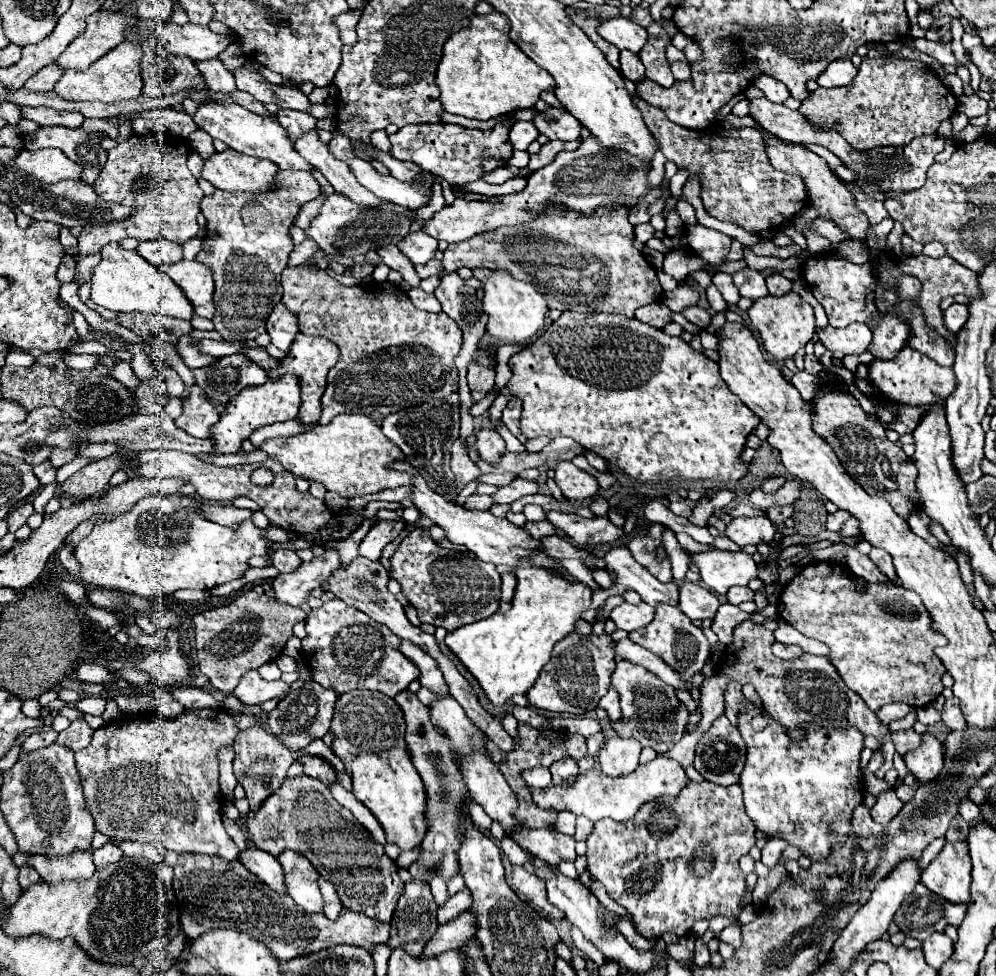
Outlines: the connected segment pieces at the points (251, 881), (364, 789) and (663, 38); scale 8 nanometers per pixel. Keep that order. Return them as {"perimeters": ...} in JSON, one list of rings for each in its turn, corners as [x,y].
{"perimeters":[[[[163,852],[163,856],[165,862],[175,870],[173,888],[181,908],[179,920],[183,924],[183,932],[189,938],[197,938],[211,928],[233,928],[267,944],[279,960],[313,954],[337,944],[363,946],[371,952],[373,944],[389,940],[389,924],[369,920],[369,916],[345,910],[333,922],[325,914],[309,914],[303,908],[297,908],[291,896],[273,892],[239,860],[225,860],[225,870],[217,870],[217,866],[211,866],[209,860],[221,860],[221,856],[201,856],[187,852]]],[[[373,690],[339,694],[331,732],[335,734],[331,750],[351,774],[353,794],[377,816],[387,834],[387,842],[397,844],[401,850],[419,846],[427,830],[423,822],[425,788],[403,740],[405,718],[397,702],[391,696]]],[[[651,24],[647,28],[649,32],[649,40],[645,44],[645,48],[639,52],[639,58],[645,66],[645,74],[649,80],[657,82],[663,88],[671,88],[673,86],[673,74],[669,70],[669,62],[665,58],[665,44],[667,44],[667,34],[661,28],[661,24]]]]}

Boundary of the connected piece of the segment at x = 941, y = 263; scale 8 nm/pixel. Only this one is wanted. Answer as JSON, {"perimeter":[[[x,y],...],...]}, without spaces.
{"perimeter":[[[907,256],[903,260],[897,262],[899,268],[903,268],[903,272],[917,276],[923,284],[921,290],[921,298],[919,298],[919,306],[927,318],[927,324],[931,328],[935,328],[937,332],[941,332],[941,336],[945,336],[951,344],[955,344],[955,334],[947,332],[947,328],[943,326],[943,312],[939,310],[939,302],[947,296],[955,296],[955,294],[965,294],[965,296],[979,296],[979,288],[977,288],[977,274],[965,266],[961,266],[959,262],[955,262],[951,256],[943,256],[939,260],[929,258],[929,256]]]}

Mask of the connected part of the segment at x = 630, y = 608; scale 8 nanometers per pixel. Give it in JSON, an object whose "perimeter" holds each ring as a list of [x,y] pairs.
{"perimeter":[[[641,602],[639,606],[633,606],[633,604],[619,604],[617,608],[611,610],[609,614],[609,620],[615,622],[617,628],[625,630],[625,632],[633,632],[637,628],[643,628],[645,624],[649,624],[653,620],[653,606]]]}

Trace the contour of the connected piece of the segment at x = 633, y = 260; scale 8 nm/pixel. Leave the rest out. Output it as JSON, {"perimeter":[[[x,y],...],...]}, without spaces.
{"perimeter":[[[551,208],[547,216],[529,224],[497,228],[465,242],[449,244],[441,262],[445,272],[463,266],[505,270],[513,278],[533,284],[537,292],[547,298],[549,308],[559,308],[561,312],[613,312],[633,318],[637,308],[661,300],[663,290],[647,258],[631,244],[633,226],[627,214],[627,208],[615,212],[599,208],[595,216],[579,216],[577,212],[565,210],[557,212],[557,208]]]}

